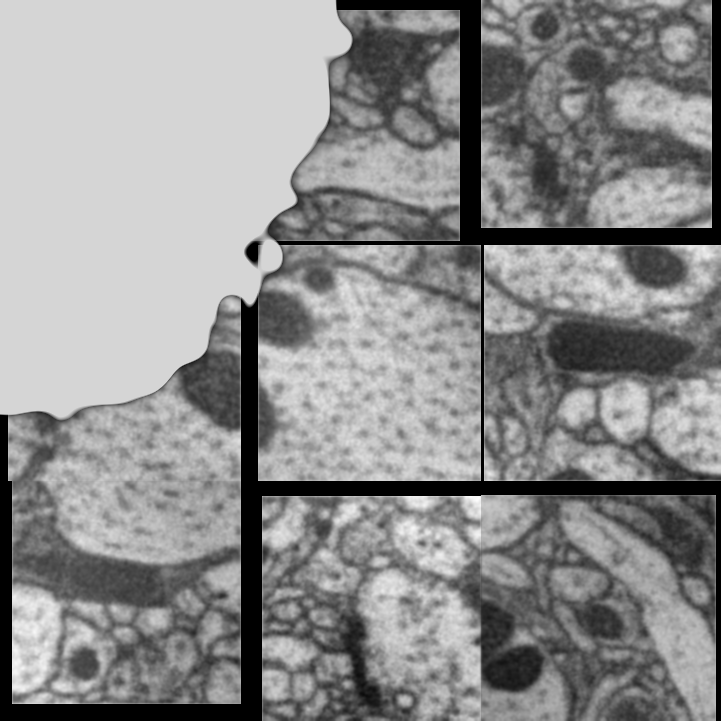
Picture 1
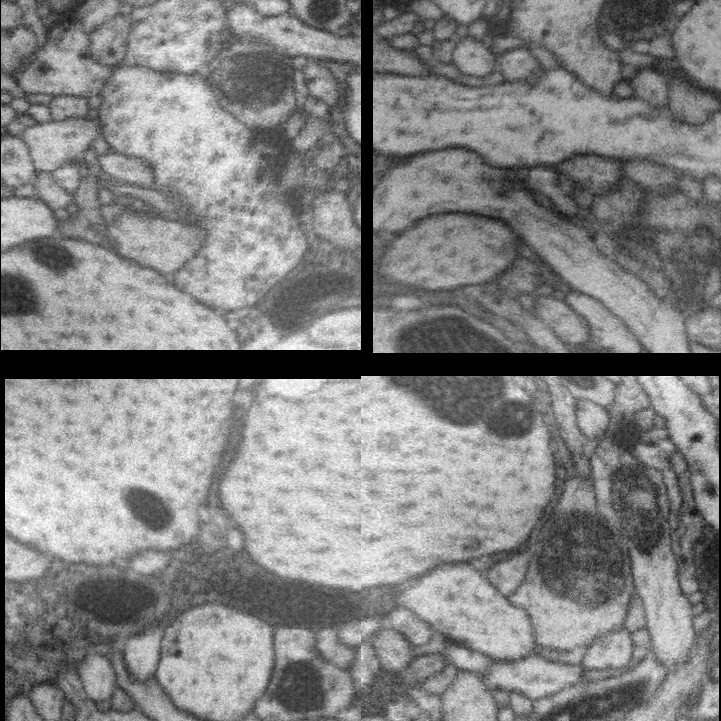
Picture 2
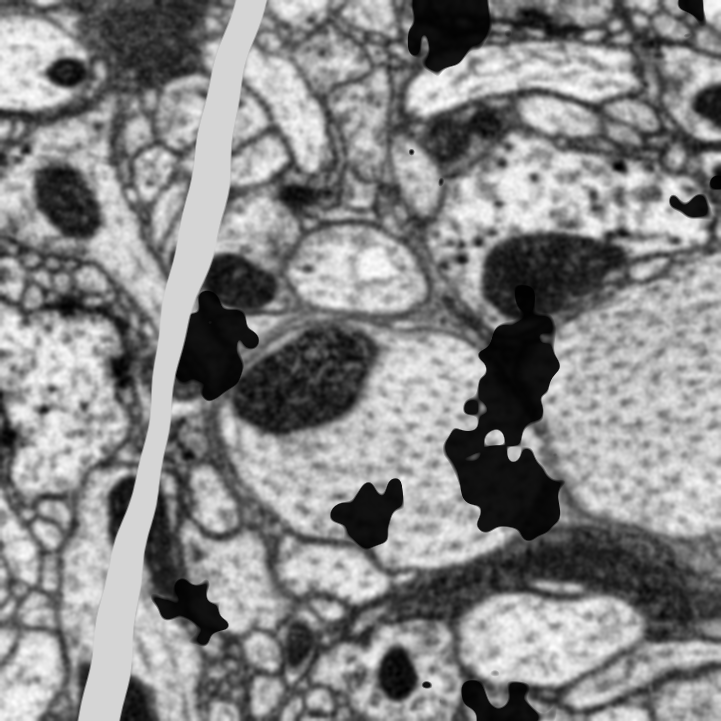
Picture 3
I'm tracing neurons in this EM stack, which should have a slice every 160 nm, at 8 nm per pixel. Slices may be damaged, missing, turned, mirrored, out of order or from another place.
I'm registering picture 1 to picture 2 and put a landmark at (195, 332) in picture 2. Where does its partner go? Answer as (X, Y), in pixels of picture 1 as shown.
(460, 341)

